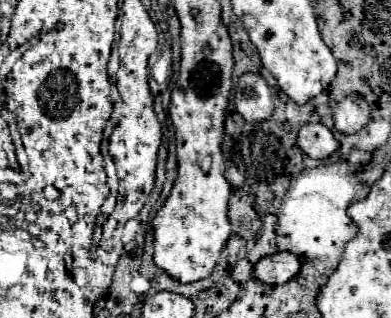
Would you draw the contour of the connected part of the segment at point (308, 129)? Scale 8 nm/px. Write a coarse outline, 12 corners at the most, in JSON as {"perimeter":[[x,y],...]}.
{"perimeter":[[319,121],[297,133],[299,149],[327,159],[339,147],[331,129]]}

